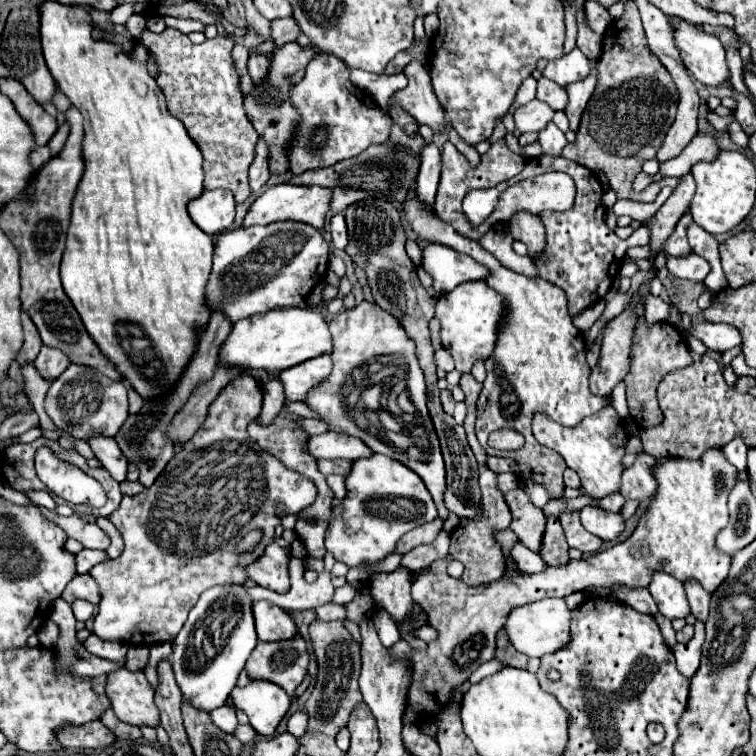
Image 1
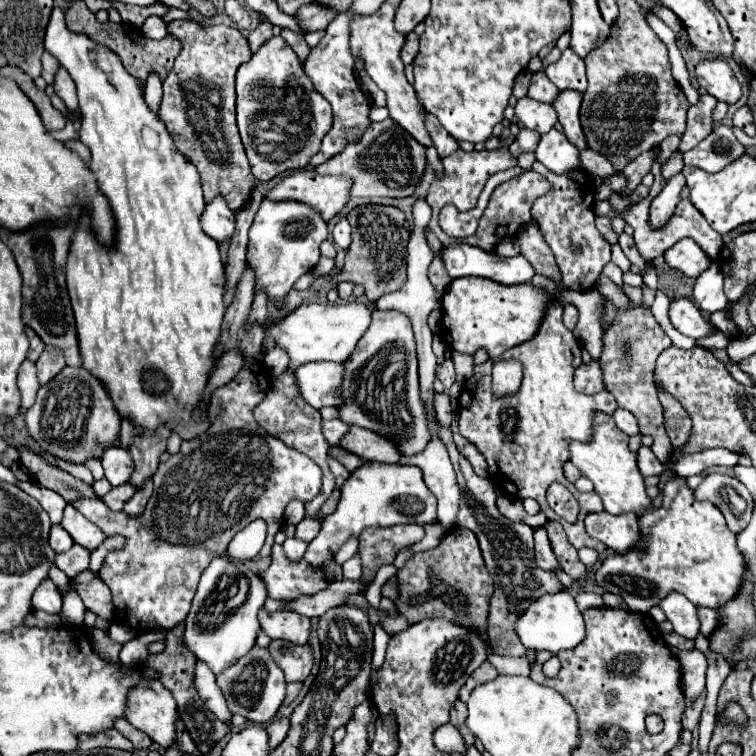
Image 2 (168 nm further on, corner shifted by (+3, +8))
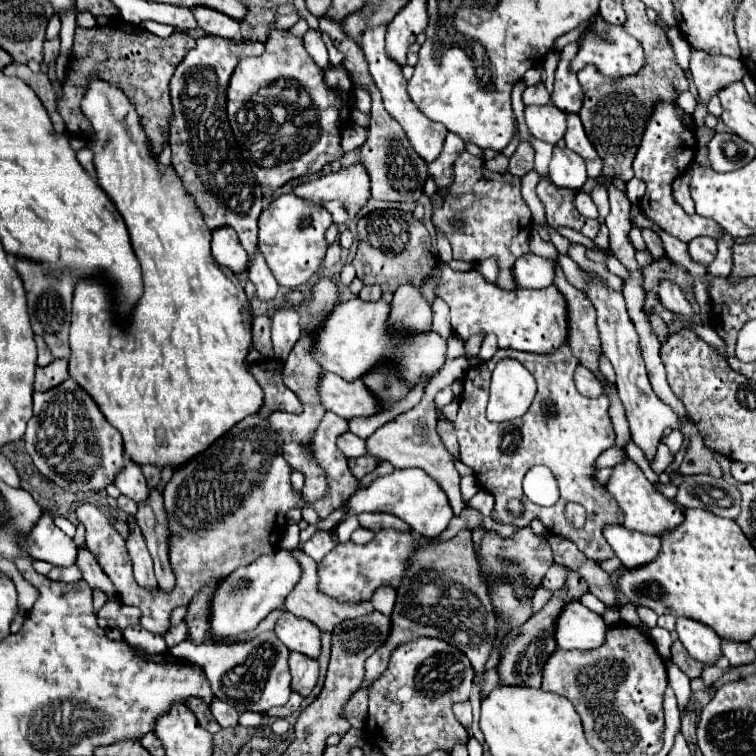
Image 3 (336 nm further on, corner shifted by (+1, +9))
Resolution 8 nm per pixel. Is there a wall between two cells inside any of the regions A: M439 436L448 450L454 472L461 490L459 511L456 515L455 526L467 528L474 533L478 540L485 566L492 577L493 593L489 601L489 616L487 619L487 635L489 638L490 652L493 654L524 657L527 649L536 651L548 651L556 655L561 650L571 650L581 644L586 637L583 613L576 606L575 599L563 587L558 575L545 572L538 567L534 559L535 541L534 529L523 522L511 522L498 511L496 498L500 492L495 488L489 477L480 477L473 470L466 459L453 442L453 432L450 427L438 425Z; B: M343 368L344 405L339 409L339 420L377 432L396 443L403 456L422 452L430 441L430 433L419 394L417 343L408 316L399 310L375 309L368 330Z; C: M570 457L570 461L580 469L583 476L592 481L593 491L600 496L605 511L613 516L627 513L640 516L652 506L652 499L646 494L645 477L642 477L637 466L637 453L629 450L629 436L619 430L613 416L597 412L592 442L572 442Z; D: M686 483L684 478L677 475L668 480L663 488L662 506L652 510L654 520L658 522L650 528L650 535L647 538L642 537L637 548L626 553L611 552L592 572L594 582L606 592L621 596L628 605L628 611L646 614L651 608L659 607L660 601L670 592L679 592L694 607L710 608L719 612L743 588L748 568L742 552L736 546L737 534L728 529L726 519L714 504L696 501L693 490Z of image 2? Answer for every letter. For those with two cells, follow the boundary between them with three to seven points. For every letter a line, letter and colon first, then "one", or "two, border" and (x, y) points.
A: two, border (564, 588), (535, 599), (517, 618), (514, 625), (515, 632), (526, 649)
B: one
C: one
D: one

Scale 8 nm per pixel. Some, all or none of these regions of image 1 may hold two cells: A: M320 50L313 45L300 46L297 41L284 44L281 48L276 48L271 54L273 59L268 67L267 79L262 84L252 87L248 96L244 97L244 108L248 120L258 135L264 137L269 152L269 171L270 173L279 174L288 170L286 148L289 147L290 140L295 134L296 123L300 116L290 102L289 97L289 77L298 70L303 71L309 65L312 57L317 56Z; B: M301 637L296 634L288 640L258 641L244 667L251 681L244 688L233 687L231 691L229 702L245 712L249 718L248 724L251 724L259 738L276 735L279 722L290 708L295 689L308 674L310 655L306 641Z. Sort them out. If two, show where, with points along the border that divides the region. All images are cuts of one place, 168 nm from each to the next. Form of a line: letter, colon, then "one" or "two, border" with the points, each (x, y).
A: one
B: two, border (251, 681), (253, 679), (269, 680), (279, 685), (292, 698)

